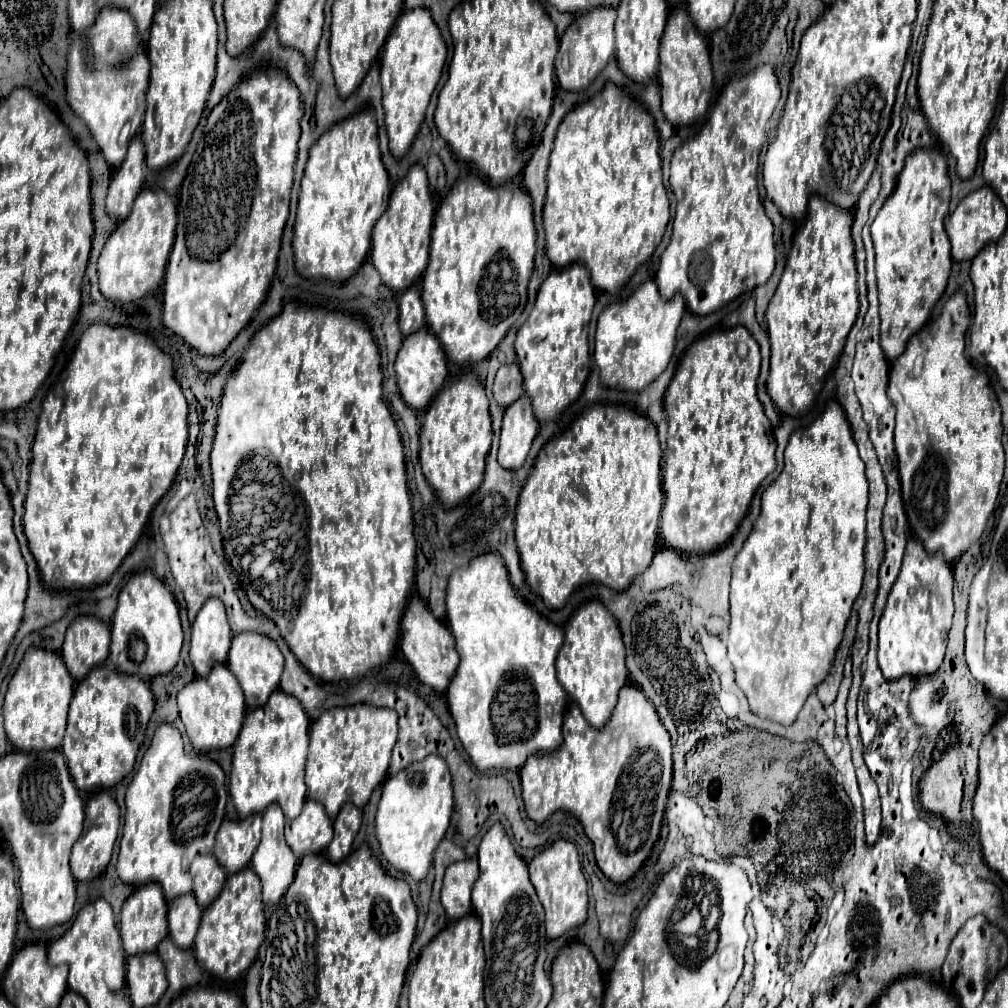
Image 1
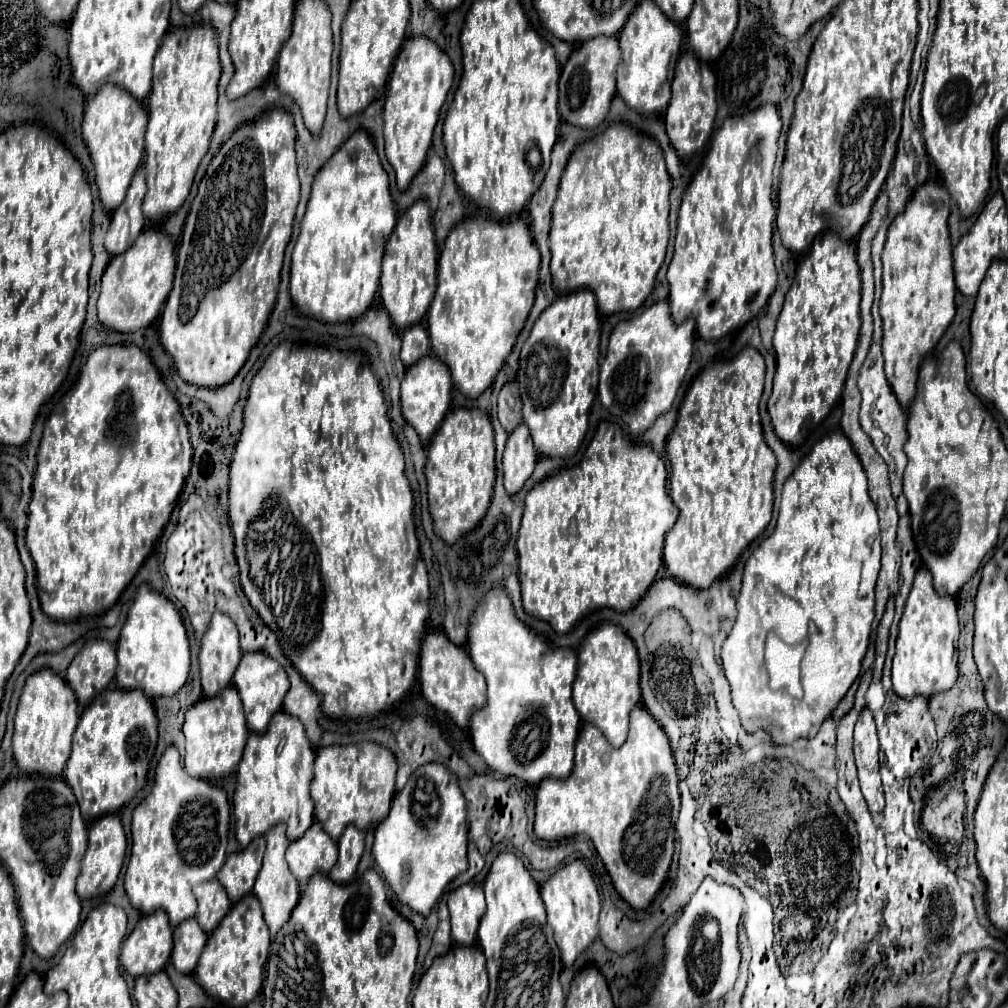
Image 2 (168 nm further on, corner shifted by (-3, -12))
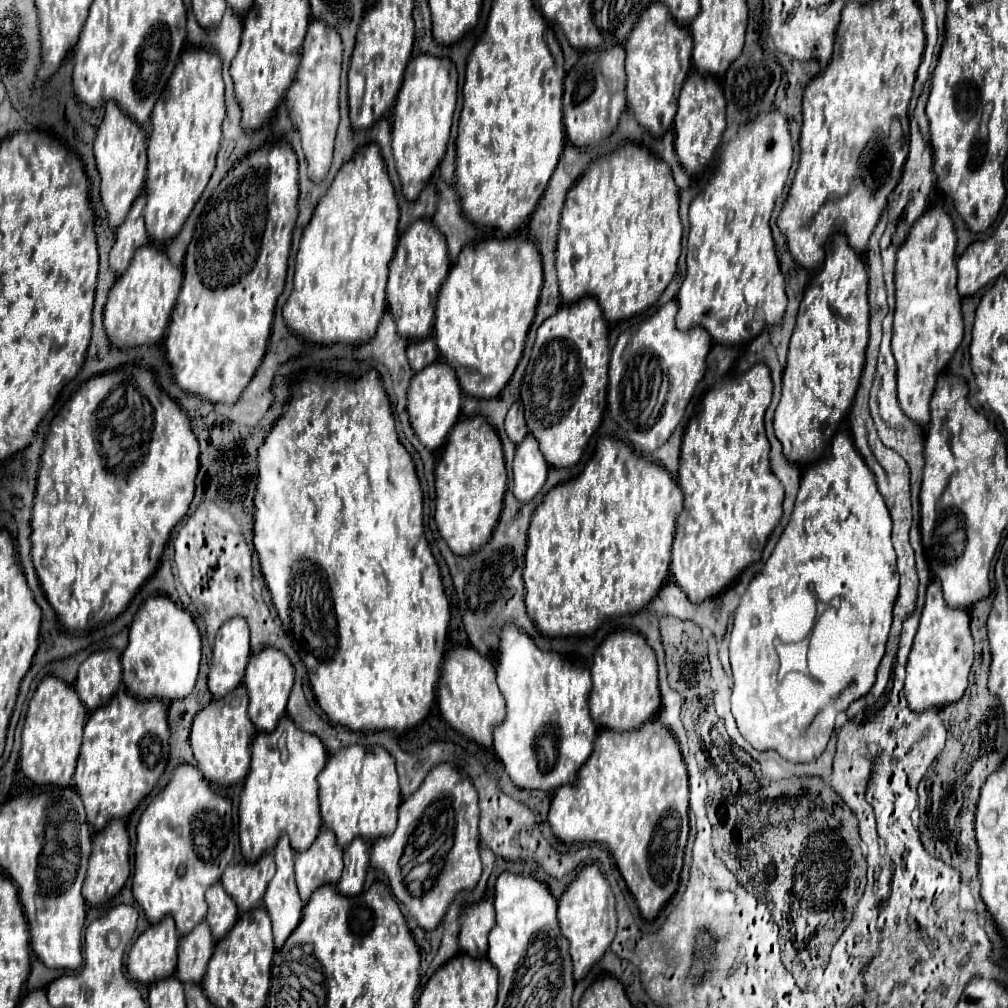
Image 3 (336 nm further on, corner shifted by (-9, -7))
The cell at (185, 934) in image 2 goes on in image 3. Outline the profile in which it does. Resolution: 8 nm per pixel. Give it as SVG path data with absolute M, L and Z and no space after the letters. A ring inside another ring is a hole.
M202 921L188 935L180 939L178 967L176 967L178 979L200 983L212 951L214 951L214 937L210 927L206 927L206 921Z

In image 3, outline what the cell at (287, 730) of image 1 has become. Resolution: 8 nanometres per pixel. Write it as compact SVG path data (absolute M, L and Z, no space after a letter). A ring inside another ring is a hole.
M284 715L278 721L278 727L272 733L258 733L252 743L252 767L244 783L244 791L240 795L240 851L242 855L252 863L262 855L262 851L270 851L274 843L278 841L278 835L282 831L288 833L292 849L304 851L314 843L322 821L320 821L320 797L318 797L318 783L316 775L324 769L328 759L328 753L322 745L322 741L314 733L306 733L296 727L296 723Z

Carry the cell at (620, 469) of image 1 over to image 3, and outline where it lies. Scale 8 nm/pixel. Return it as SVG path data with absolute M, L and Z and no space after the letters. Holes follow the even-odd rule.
M612 435L600 439L584 471L572 481L550 489L530 519L522 577L526 585L526 609L538 631L552 637L590 635L608 617L632 615L644 609L668 577L674 525L680 511L682 491L664 465L648 461Z

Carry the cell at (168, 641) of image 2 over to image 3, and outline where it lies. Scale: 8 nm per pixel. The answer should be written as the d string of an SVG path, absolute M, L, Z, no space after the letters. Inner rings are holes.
M166 595L148 597L130 625L128 647L122 653L124 685L138 699L182 699L194 689L200 667L200 631L194 619Z

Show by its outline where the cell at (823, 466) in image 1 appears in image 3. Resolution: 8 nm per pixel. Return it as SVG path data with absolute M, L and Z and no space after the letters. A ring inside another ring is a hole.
M838 433L838 435L832 439L826 457L824 457L824 459L816 459L816 461L814 461L812 465L808 465L806 471L802 473L800 491L798 491L798 497L796 497L796 501L794 501L792 517L790 517L790 521L788 521L786 529L782 531L782 535L780 535L780 539L778 539L778 543L776 543L776 547L774 547L770 559L764 563L764 569L762 569L758 575L754 575L754 579L750 581L746 593L744 593L742 599L740 599L740 605L738 605L738 609L736 609L736 615L734 615L734 627L732 627L732 633L730 633L730 663L732 663L732 673L734 673L732 715L734 715L734 719L736 719L736 725L738 725L740 733L742 733L742 737L744 737L754 749L758 749L758 751L774 749L774 751L778 751L784 759L796 761L796 763L806 763L806 761L816 759L816 757L824 751L824 747L826 747L826 743L828 743L828 739L830 739L830 733L832 733L832 729L834 729L836 715L838 715L840 711L846 711L846 707L848 707L852 701L864 697L864 695L870 691L870 687L874 685L876 667L878 667L878 663L880 663L880 659L882 659L882 655L884 655L888 631L890 631L890 625L892 625L894 599L896 599L896 595L898 595L898 571L896 571L896 555L894 555L894 547L892 547L892 541L890 541L890 531L892 531L892 517L890 517L890 511L888 511L888 507L886 507L886 503L884 503L884 499L882 499L878 487L876 487L874 473L868 469L868 465L864 463L864 459L860 457L860 453L856 451L856 447L854 447L854 443L852 443L852 437L850 437L848 433ZM808 586L814 587L814 591L826 591L826 595L838 595L840 601L842 601L842 607L840 607L840 609L846 613L846 617L850 617L852 623L856 623L856 645L852 645L854 657L852 657L852 661L850 661L850 669L844 671L846 681L840 681L842 687L838 687L838 689L834 687L834 691L832 691L832 687L826 687L826 685L824 685L826 681L814 681L814 679L810 677L809 670L806 671L806 673L790 671L790 673L784 675L782 680L776 679L776 673L778 676L780 668L780 655L778 655L778 651L774 649L772 639L774 639L774 637L780 637L780 639L786 639L786 641L800 641L800 639L804 639L804 637L808 635L808 631L812 629L814 615L816 615L816 599L814 599L812 593L808 591ZM772 591L774 591L774 595L770 595L770 599L766 599L766 603L762 603L764 593L772 593Z

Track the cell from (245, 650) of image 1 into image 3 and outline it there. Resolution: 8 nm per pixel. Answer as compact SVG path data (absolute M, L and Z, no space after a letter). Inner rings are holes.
M266 647L260 653L250 657L248 667L246 667L244 685L248 687L248 697L250 697L248 715L250 715L252 723L256 725L258 731L274 731L278 719L286 711L288 695L290 695L290 689L294 685L294 667L292 667L292 663L288 661L288 657L280 649Z

